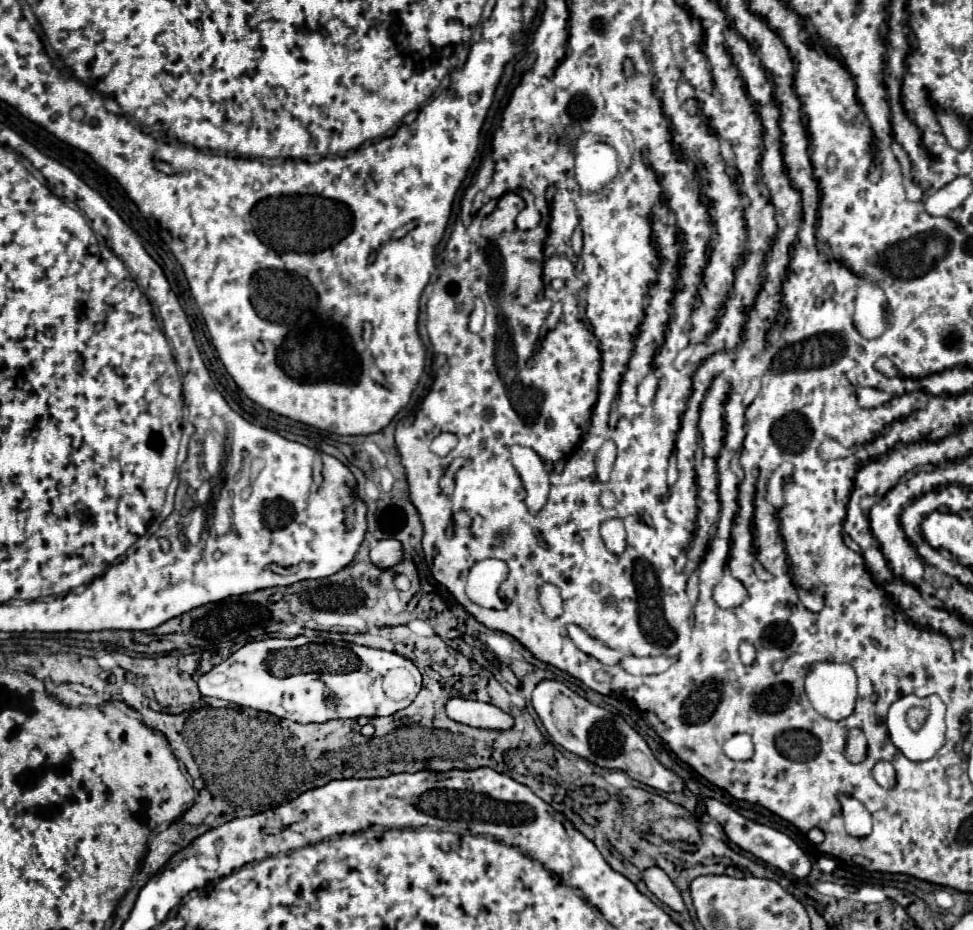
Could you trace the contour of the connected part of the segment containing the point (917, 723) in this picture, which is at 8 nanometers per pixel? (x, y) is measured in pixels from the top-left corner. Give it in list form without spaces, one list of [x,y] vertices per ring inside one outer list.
[[[914,707],[913,709],[910,709],[909,715],[907,715],[907,721],[909,721],[909,726],[912,729],[917,729],[917,727],[921,727],[921,725],[925,723],[926,718],[927,711],[919,707]]]

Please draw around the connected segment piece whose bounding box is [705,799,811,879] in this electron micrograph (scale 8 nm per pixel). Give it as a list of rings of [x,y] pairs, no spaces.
[[[707,799],[705,803],[707,803],[709,815],[717,819],[717,823],[723,827],[725,835],[727,835],[735,845],[739,845],[743,851],[749,851],[749,853],[753,853],[755,857],[759,857],[759,859],[763,859],[763,861],[765,861],[765,855],[767,855],[767,861],[765,861],[767,865],[771,865],[771,867],[775,867],[775,869],[779,869],[779,871],[783,871],[783,873],[791,873],[791,875],[795,875],[795,877],[799,877],[799,879],[803,879],[803,877],[809,875],[809,871],[811,871],[811,861],[809,861],[809,857],[805,855],[805,851],[803,851],[789,835],[785,835],[785,833],[781,833],[781,831],[777,831],[777,829],[773,829],[773,827],[765,827],[765,825],[761,825],[761,823],[749,821],[749,819],[741,817],[737,811],[733,811],[731,807],[727,807],[727,805],[723,805],[723,803],[715,801],[715,799]]]

